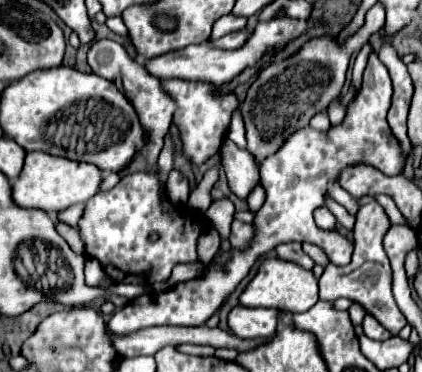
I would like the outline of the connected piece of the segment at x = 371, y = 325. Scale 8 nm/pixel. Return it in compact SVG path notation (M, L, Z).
M366 315L366 317L364 317L362 327L364 327L364 335L370 337L370 339L384 341L384 339L390 339L390 337L392 337L392 333L390 333L386 327L382 327L372 315Z

